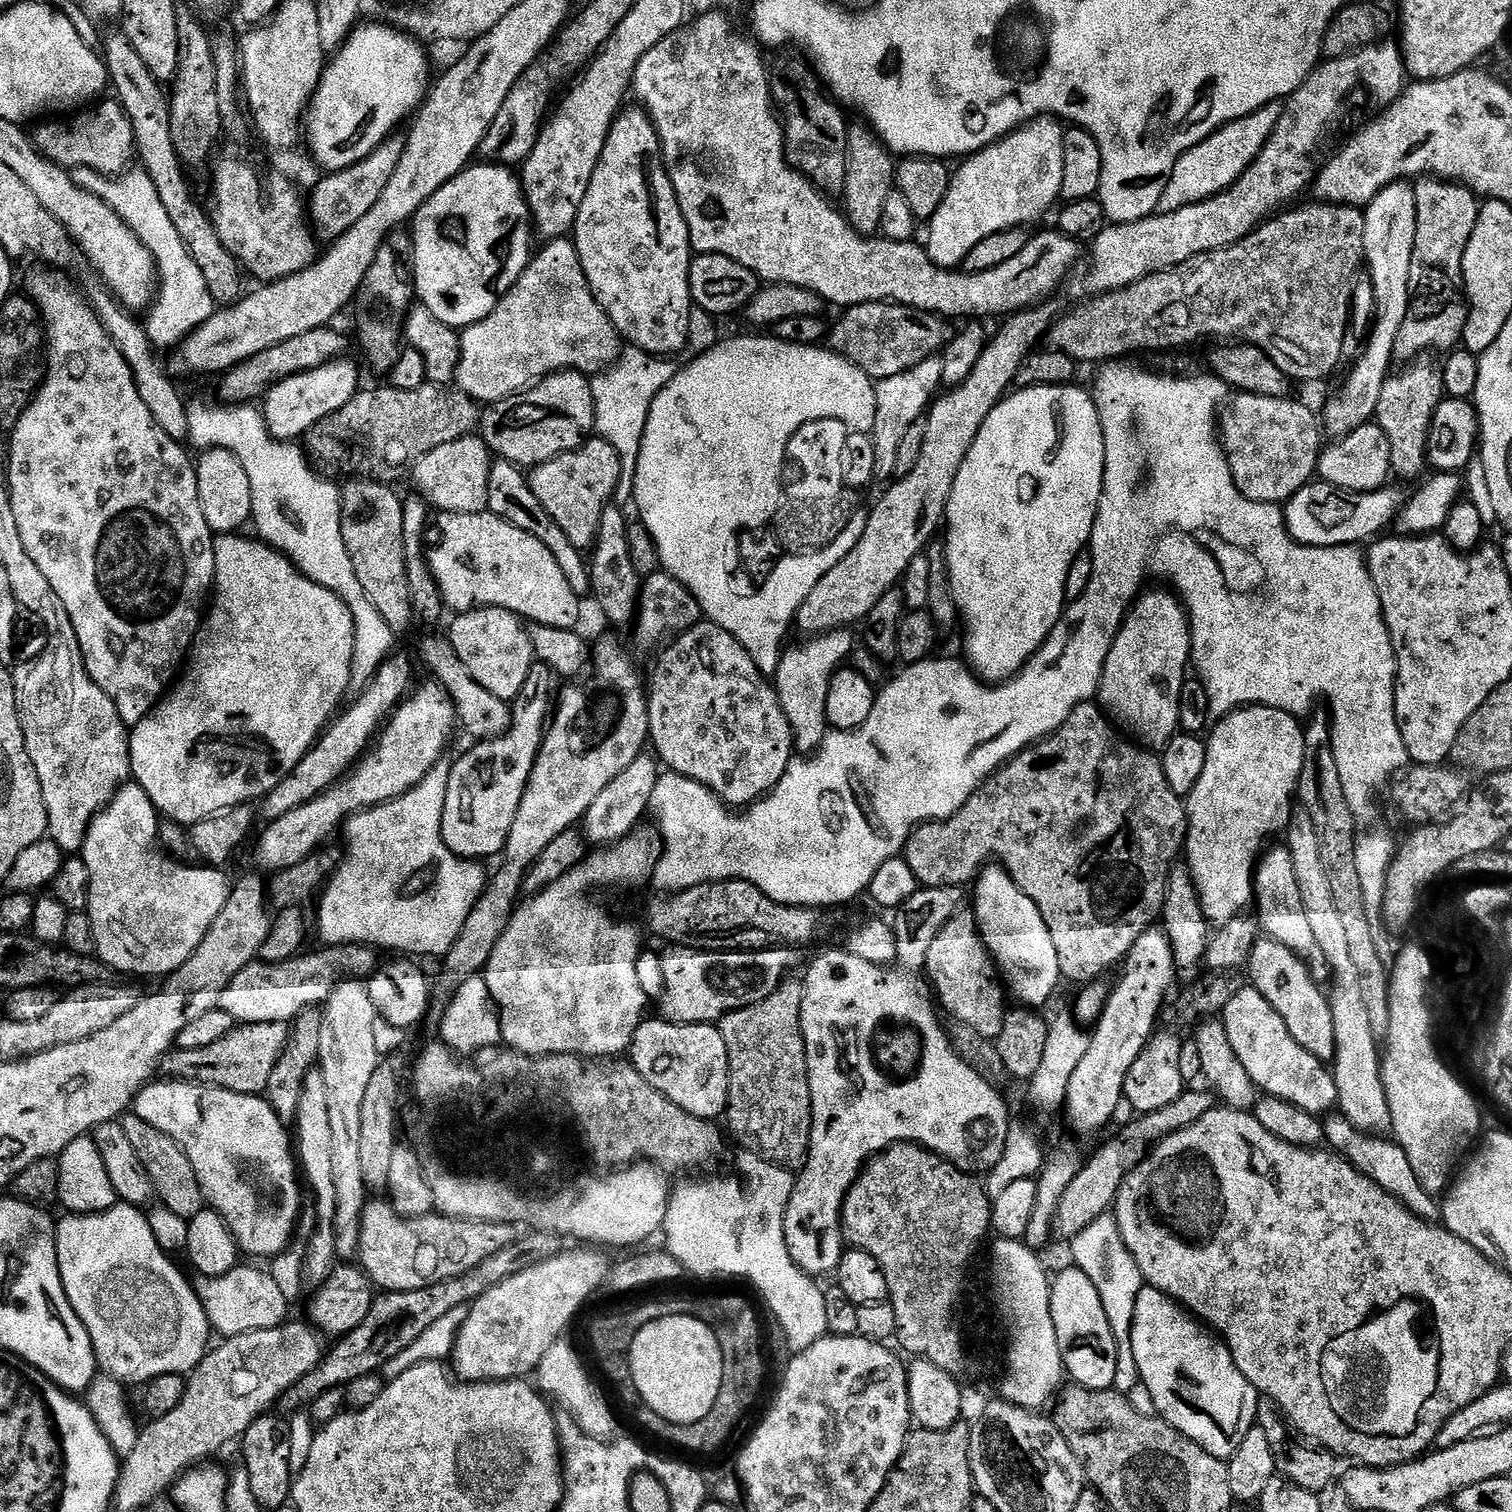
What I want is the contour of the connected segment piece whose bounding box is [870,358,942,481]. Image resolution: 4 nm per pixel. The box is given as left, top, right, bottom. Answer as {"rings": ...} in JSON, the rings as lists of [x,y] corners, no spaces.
{"rings":[[[939,358],[918,362],[918,366],[902,374],[894,374],[894,378],[886,378],[876,384],[876,413],[872,419],[870,435],[872,435],[872,464],[876,467],[878,479],[887,481],[889,479],[887,476],[891,477],[895,473],[898,446],[901,445],[902,438],[910,426],[927,413],[941,388],[942,362]]]}

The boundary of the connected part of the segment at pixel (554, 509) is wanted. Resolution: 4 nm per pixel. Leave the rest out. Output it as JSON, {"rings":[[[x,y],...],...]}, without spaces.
{"rings":[[[588,438],[573,452],[563,452],[537,464],[527,473],[526,479],[534,498],[542,502],[546,514],[550,514],[558,530],[562,530],[562,534],[570,538],[570,546],[584,554],[596,542],[598,522],[605,508],[609,507],[610,501],[615,497],[620,477],[618,450],[614,450],[610,442]]]}

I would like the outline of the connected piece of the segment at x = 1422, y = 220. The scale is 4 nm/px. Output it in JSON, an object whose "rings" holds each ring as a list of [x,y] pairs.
{"rings":[[[1421,176],[1415,181],[1414,202],[1418,218],[1414,254],[1410,258],[1410,302],[1406,322],[1402,322],[1402,330],[1398,330],[1398,342],[1394,342],[1394,357],[1400,362],[1415,360],[1417,356],[1431,352],[1440,354],[1440,351],[1455,349],[1461,343],[1468,321],[1462,258],[1470,234],[1474,234],[1481,206],[1476,193],[1463,184],[1435,176]]]}

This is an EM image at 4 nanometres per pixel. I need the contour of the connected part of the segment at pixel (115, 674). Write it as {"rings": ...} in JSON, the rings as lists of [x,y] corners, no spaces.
{"rings":[[[40,271],[44,272],[29,274],[26,295],[40,311],[42,331],[46,337],[48,373],[44,376],[44,385],[41,386],[40,393],[31,397],[27,410],[20,415],[20,420],[11,429],[12,440],[10,439],[8,444],[6,457],[8,497],[10,506],[14,508],[14,519],[18,522],[18,534],[22,536],[22,546],[26,546],[26,554],[34,558],[38,570],[42,570],[46,582],[50,582],[54,594],[62,598],[62,606],[66,606],[70,614],[70,622],[74,626],[74,634],[78,634],[84,665],[90,678],[114,701],[125,726],[134,726],[160,703],[166,689],[173,683],[172,671],[181,667],[182,661],[191,649],[196,629],[202,620],[202,609],[209,599],[216,576],[214,533],[206,522],[206,514],[202,514],[196,469],[193,461],[188,461],[188,456],[184,453],[185,445],[170,438],[170,434],[166,434],[166,430],[162,430],[158,422],[154,422],[154,414],[146,410],[146,402],[142,402],[142,394],[138,394],[130,366],[122,358],[118,346],[114,346],[114,342],[108,337],[108,331],[101,326],[89,301],[85,297],[83,300],[72,289],[72,284],[64,277],[67,275],[63,271]]]}

